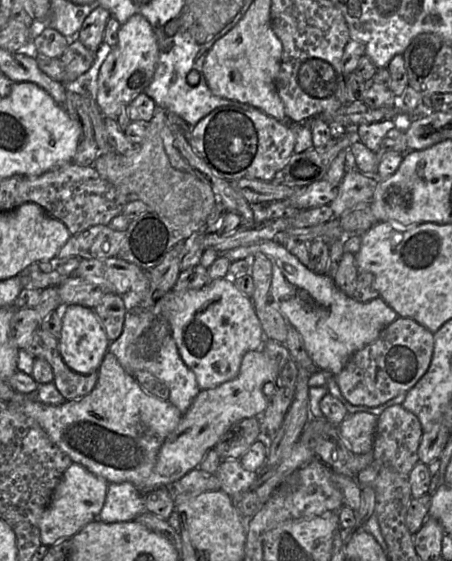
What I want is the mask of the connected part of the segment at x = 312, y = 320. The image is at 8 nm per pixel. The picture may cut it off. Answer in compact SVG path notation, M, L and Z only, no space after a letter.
M264 240L220 253L230 262L255 254L265 255L272 264L270 297L288 324L301 335L305 349L324 373L338 375L352 355L376 340L398 314L381 297L361 303L343 293L327 274L316 274L274 240Z

